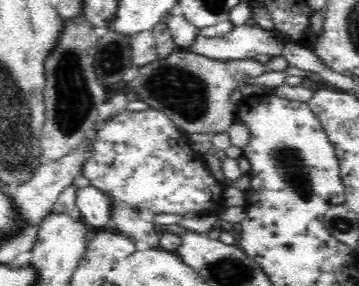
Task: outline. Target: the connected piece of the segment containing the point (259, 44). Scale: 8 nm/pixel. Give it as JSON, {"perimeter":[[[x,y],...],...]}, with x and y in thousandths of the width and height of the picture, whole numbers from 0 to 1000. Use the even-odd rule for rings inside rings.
{"perimeter":[[[677,84],[616,129],[552,126],[524,175],[593,210],[705,206],[716,189],[772,199],[799,161],[752,94]]]}

